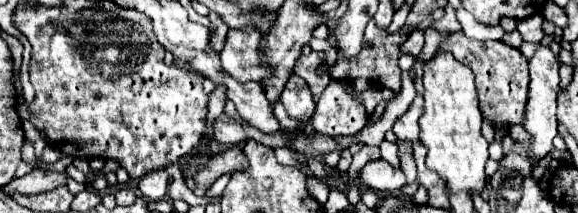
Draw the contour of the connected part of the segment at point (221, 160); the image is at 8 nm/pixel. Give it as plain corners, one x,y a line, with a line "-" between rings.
229,148
223,154
211,158
207,162
207,168
195,174
195,182
197,182
199,188
209,188
221,174
243,170
243,166
247,166
247,160
243,158
243,152
239,148

